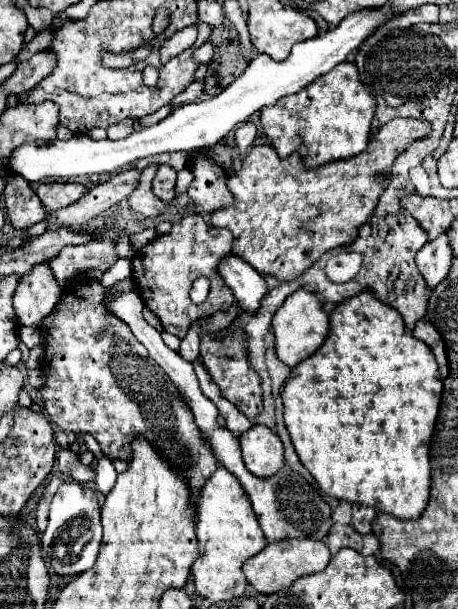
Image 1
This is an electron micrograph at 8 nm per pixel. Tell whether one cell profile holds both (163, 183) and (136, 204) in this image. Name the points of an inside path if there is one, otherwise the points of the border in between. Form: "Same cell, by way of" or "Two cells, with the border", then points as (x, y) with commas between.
Two cells, with the border (159, 165), (157, 175), (155, 175), (155, 179), (151, 182), (153, 193), (161, 201), (169, 204)

